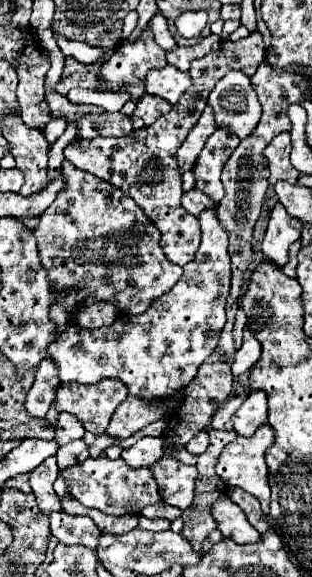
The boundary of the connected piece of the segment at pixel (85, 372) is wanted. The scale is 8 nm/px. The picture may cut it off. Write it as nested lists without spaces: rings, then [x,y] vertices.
[[[209,208],[201,212],[199,224],[201,224],[201,246],[195,258],[183,266],[183,276],[179,278],[179,282],[161,298],[153,300],[153,304],[143,314],[125,316],[101,330],[71,326],[55,342],[49,344],[47,356],[57,364],[61,382],[95,384],[103,378],[117,378],[129,388],[129,394],[153,400],[153,398],[165,398],[173,394],[173,390],[183,390],[195,378],[197,368],[215,350],[221,328],[225,326],[227,320],[225,298],[229,296],[229,282],[231,282],[231,258],[227,252],[229,234],[225,232],[225,228],[221,228],[221,224],[209,224]]]

